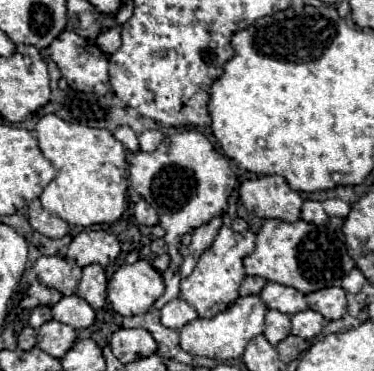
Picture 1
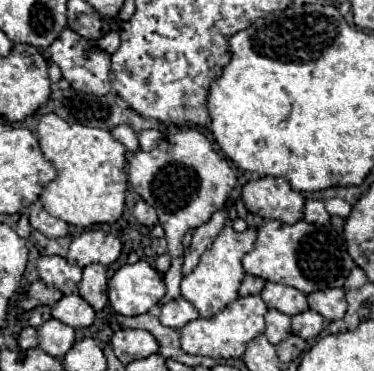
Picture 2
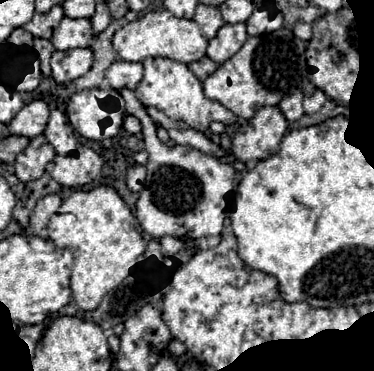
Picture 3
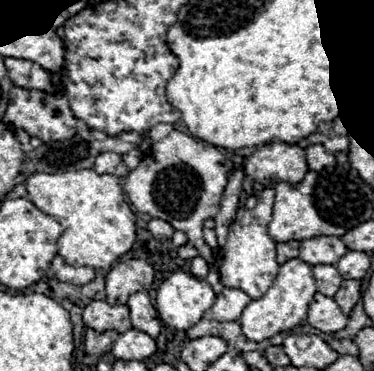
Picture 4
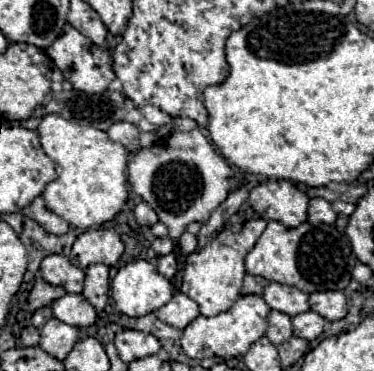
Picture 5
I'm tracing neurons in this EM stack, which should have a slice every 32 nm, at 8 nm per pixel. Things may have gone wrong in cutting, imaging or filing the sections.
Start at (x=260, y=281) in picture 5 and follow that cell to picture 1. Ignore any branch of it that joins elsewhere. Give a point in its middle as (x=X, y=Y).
(x=251, y=285)

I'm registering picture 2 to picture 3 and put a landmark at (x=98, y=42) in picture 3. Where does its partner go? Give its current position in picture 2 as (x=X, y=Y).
(x=168, y=353)

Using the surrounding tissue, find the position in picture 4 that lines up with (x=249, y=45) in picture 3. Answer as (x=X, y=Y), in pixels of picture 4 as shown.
(x=334, y=231)

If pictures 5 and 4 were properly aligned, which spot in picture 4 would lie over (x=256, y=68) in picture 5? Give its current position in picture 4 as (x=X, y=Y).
(x=203, y=50)

